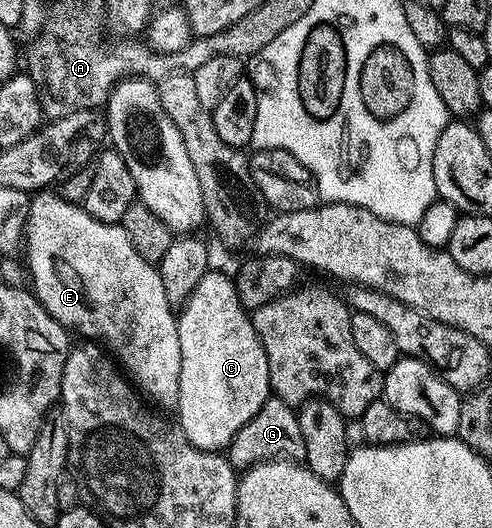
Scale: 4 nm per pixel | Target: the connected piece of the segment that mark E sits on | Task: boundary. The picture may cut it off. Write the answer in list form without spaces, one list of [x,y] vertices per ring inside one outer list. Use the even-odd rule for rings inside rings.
[[[46,189],[29,200],[26,242],[29,269],[33,273],[31,290],[45,306],[45,312],[70,332],[78,331],[81,334],[78,336],[108,348],[146,400],[154,399],[158,408],[176,408],[181,372],[177,315],[167,301],[167,293],[163,293],[163,281],[156,266],[143,261],[143,257],[135,253],[135,245],[131,245],[125,230],[118,224],[104,223],[91,217],[84,206],[69,203],[60,194]]]

